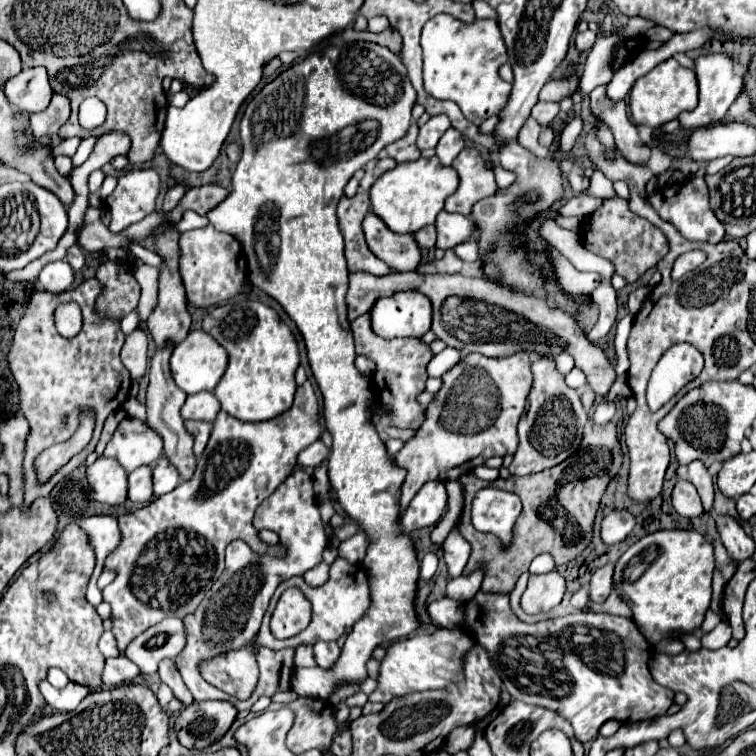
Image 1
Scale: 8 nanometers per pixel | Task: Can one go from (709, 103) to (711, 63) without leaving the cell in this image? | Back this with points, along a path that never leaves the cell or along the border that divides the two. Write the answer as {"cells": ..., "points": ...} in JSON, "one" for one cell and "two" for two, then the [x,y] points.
{"cells":"one","points":[[721,72]]}

